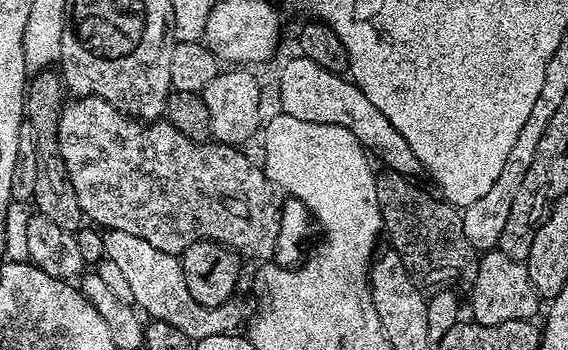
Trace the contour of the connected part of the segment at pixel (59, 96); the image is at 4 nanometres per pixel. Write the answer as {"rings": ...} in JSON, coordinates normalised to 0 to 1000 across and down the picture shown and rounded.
{"rings":[[[77,194],[70,214],[58,220],[46,249],[42,323],[48,369],[56,369],[53,400],[60,411],[60,457],[63,460],[63,511],[56,566],[69,609],[81,629],[95,629],[102,651],[121,663],[139,660],[151,626],[137,583],[137,560],[130,560],[130,526],[123,526],[113,460],[102,423],[102,343],[116,300],[116,257],[102,220],[100,203]]]}

